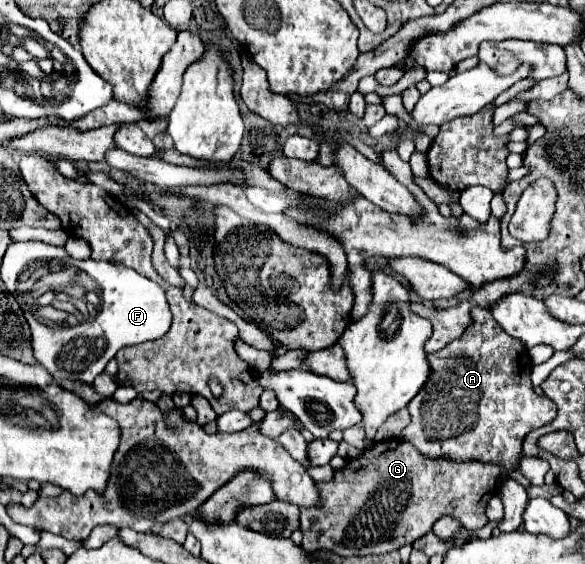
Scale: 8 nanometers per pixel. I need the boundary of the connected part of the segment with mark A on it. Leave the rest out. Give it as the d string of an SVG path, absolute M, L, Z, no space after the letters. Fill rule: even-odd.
M473 307L469 329L465 329L461 337L447 343L443 349L429 353L427 359L431 365L431 375L421 391L407 405L411 413L411 423L403 429L403 433L421 433L421 453L425 453L427 457L445 455L457 459L483 459L501 463L509 469L511 479L519 481L523 487L529 487L529 481L525 481L525 477L521 477L519 473L521 443L529 431L553 421L553 417L557 415L557 407L551 399L535 395L529 379L531 359L525 345L499 329L497 321L489 317L487 309Z

